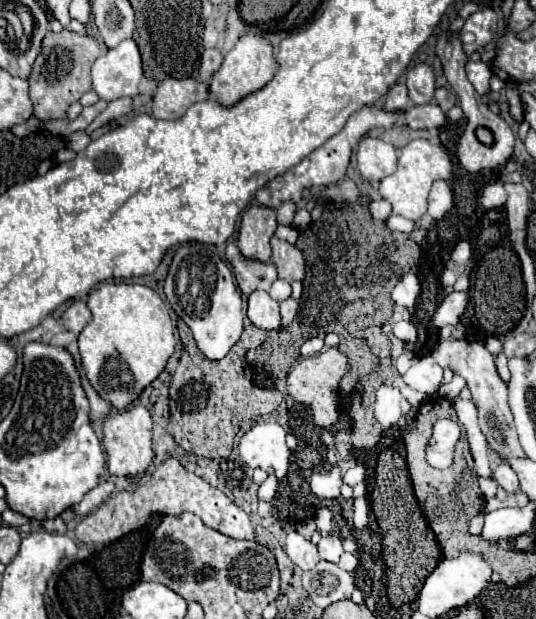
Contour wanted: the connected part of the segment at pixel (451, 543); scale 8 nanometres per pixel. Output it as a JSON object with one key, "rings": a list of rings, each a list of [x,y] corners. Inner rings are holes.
{"rings":[[[442,397],[428,399],[416,413],[416,427],[412,431],[408,431],[404,437],[406,463],[408,463],[410,477],[412,477],[414,493],[416,493],[418,505],[428,521],[428,525],[436,533],[436,539],[442,547],[444,557],[454,557],[460,551],[472,551],[472,547],[476,545],[476,539],[472,539],[468,535],[468,521],[480,513],[480,505],[482,505],[482,491],[478,487],[478,477],[472,471],[474,460],[465,437],[466,430],[464,428],[462,428],[462,435],[457,443],[456,451],[454,451],[454,461],[448,469],[434,469],[426,461],[426,447],[432,437],[434,421],[438,421],[440,417],[454,419],[455,416],[457,415],[448,399],[442,399]]]}

